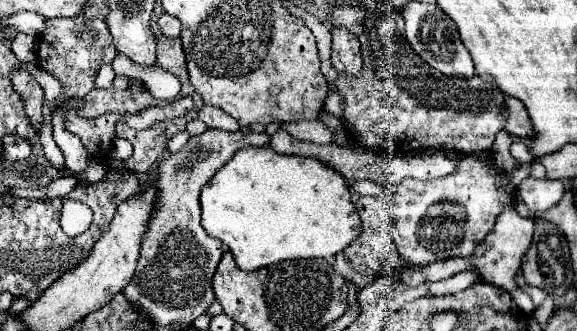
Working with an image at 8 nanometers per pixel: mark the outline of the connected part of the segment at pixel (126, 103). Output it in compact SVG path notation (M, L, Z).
M115 77L115 83L101 91L93 89L91 93L85 95L85 105L79 109L79 115L85 119L99 117L103 113L139 113L147 109L151 103L151 93L145 89L145 83L139 79L129 79L129 77Z

